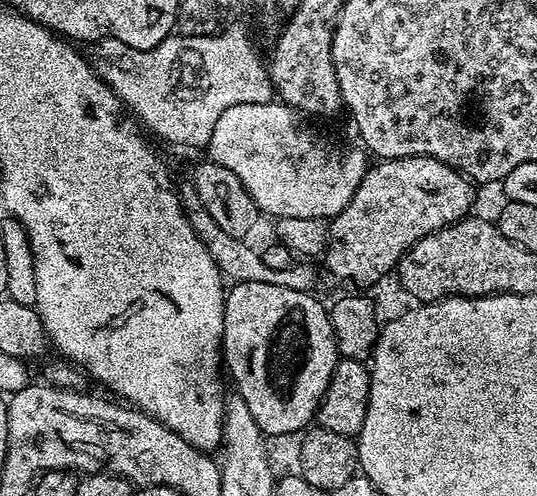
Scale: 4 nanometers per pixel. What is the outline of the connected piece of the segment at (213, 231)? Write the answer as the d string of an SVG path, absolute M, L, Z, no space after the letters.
M187 182L183 186L180 185L179 195L184 217L187 218L187 222L195 231L196 237L207 247L207 252L211 254L211 258L217 269L220 270L222 277L236 283L243 281L264 282L267 285L286 286L287 289L299 290L300 292L310 293L315 290L313 288L317 282L317 270L311 265L314 263L301 260L293 263L286 270L274 270L271 266L264 265L260 253L255 248L253 250L247 244L248 241L243 238L233 237L227 232L223 232L221 226L217 226L215 220L211 218L207 209L203 206L203 202L200 201L193 182Z

